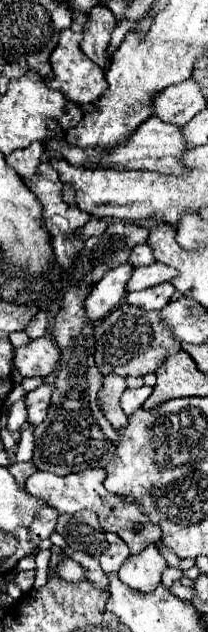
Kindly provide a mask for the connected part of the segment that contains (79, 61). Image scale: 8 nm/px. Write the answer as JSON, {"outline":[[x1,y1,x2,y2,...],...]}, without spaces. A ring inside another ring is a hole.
{"outline":[[63,30,59,34,59,42,51,54,51,68,53,68,54,77,44,79,49,87,61,90,67,100,71,100,73,104,79,104,79,106,97,102,103,96,103,92,107,90,103,70,81,52,81,48,79,48,81,38,83,38,83,34,73,32,73,30]]}

